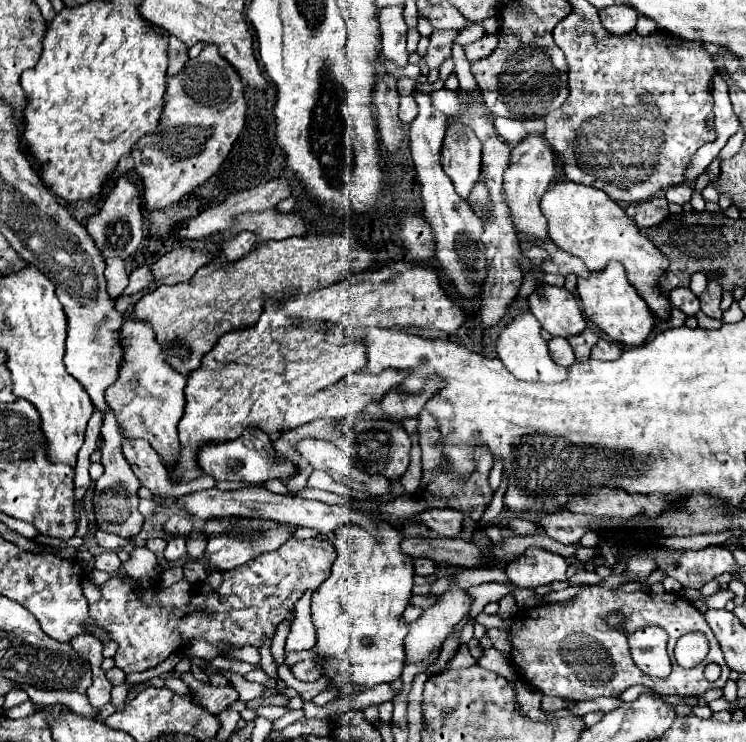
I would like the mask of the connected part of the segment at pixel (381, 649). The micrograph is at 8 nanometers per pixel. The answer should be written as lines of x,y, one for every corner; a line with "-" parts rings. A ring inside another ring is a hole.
346,524
346,528
338,528
338,558
331,567
330,576
322,582
322,586
312,596
312,620
316,628
316,644
314,662
320,666
322,676
328,678
328,686
338,690
338,698
352,698
358,692
372,690
378,684
390,684
400,678
404,668
404,648
402,640
406,636
406,624
402,620
402,612
408,606
414,566
412,558
400,550
400,540
404,538
398,530
382,530
382,540
376,542
366,530
356,524

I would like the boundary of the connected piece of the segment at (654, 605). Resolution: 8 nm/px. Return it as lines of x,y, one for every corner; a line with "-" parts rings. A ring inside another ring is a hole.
582,584
580,594
566,602
542,604
518,612
512,618
510,642
510,662
516,668
520,680
538,688
542,694
558,696
568,702
594,700
598,696
620,696
626,688
634,684
644,684
660,694
698,696
710,688
722,688
730,674
720,644
710,630
704,614
684,598
680,604
676,594
659,596
642,590
626,594
612,588
-
612,612
620,612
624,616
624,622
618,628
612,628
606,622
608,614
-
652,624
664,628
668,634
667,651
671,652
672,660
672,672
668,678
652,678
638,670
628,650
626,632
-
690,630
700,630
706,634
710,642
710,652
698,666
684,670
674,658
674,648
676,640
-
709,663
716,663
722,668
722,674
716,682
708,682
704,678
704,666

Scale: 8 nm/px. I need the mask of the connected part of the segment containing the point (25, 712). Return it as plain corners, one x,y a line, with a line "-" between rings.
28,700
28,702
20,704
20,706
14,706
14,708
6,710
4,714
6,714
8,718
28,718
28,716
32,716
32,714
36,714
36,712
38,712
36,704
34,704
32,700

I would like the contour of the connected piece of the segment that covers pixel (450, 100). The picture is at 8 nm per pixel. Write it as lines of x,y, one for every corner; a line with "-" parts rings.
446,88
432,92
430,98
432,98
432,106
438,108
440,112
444,112
446,116
454,116
454,114
458,114
458,108
462,108
460,96
452,90
446,90

